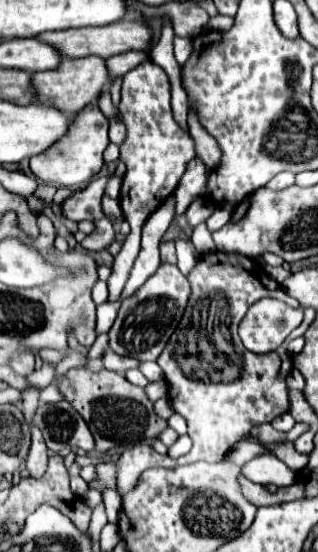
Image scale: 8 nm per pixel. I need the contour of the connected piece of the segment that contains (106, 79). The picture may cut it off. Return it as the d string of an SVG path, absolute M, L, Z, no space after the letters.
M96 55L82 57L82 59L64 59L64 63L60 63L60 67L56 71L42 71L42 73L32 75L36 89L40 91L40 103L54 105L56 109L64 111L66 115L78 113L86 105L96 103L102 89L106 87L106 83L112 83L112 79L114 77L110 75L106 61Z

